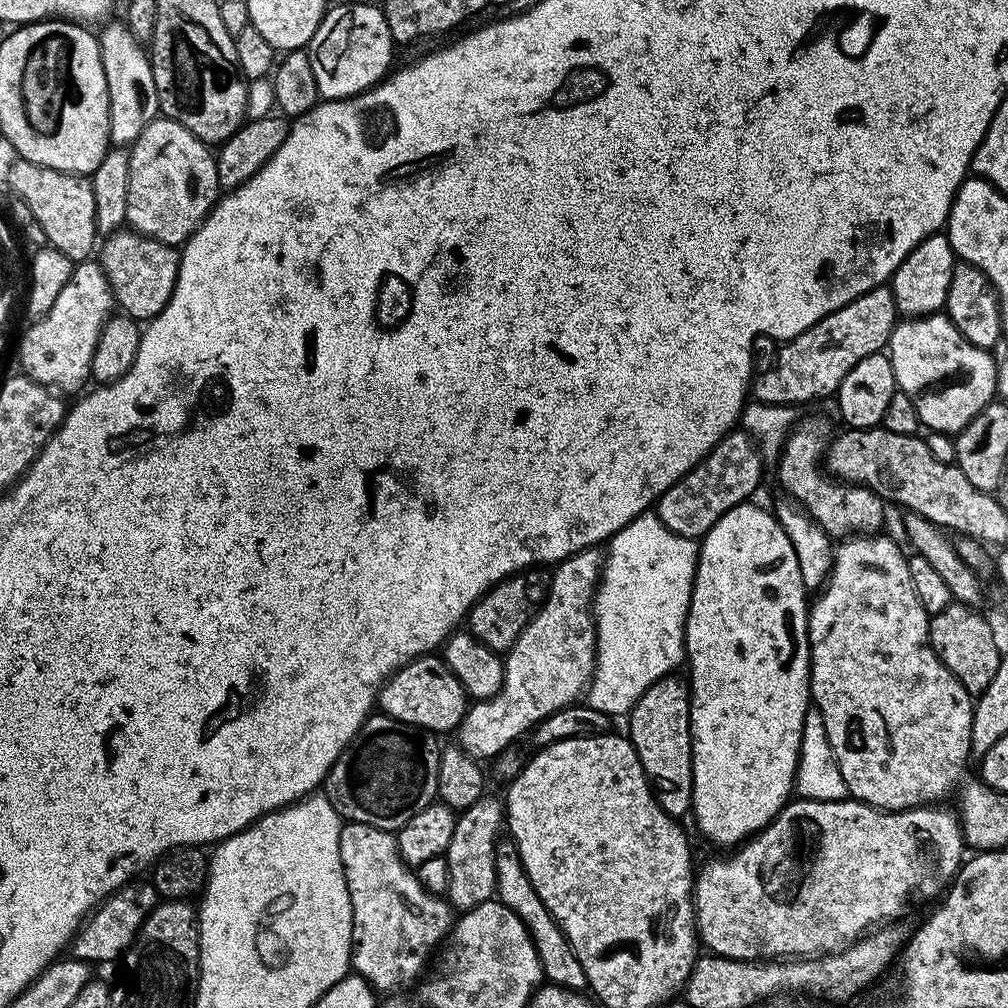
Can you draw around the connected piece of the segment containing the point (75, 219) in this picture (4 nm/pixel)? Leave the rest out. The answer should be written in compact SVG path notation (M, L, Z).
M16 158L13 161L8 168L8 184L38 218L45 241L74 262L89 259L98 244L91 179L84 174L38 166L29 160Z

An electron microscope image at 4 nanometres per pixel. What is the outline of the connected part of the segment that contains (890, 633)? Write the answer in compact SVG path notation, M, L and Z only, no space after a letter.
M885 534L873 535L853 535L851 538L845 539L844 544L835 549L832 558L832 571L828 574L828 579L819 593L817 600L813 599L810 604L810 611L808 614L808 645L812 651L812 679L810 681L810 700L817 710L822 714L822 722L826 722L826 738L830 738L830 746L834 758L840 767L842 778L848 787L848 796L854 800L860 800L863 804L870 804L874 808L881 810L903 810L906 808L919 808L921 806L931 805L939 796L944 796L956 783L960 780L960 775L964 772L964 763L970 760L970 753L972 751L972 714L974 711L974 698L962 686L962 682L958 682L958 678L954 678L954 674L950 674L950 670L943 664L936 656L936 651L932 649L932 644L928 641L928 622L929 614L922 606L922 602L918 602L918 594L914 594L914 582L910 582L910 570L908 569L908 556L905 553L900 553L900 548Z

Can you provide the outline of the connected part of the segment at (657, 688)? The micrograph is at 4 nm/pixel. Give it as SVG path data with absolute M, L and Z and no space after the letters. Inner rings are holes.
M669 674L663 676L638 702L632 707L627 717L628 729L626 735L631 740L634 750L644 767L644 773L648 775L649 781L655 782L654 791L656 801L662 806L667 816L681 818L692 812L692 724L690 718L690 688L687 683L679 680L679 675Z

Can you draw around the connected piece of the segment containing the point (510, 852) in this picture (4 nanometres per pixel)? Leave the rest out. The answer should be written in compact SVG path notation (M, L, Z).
M501 843L496 853L496 896L507 908L514 910L514 914L518 914L518 918L522 918L522 922L528 927L528 933L532 936L540 955L545 979L559 988L583 993L588 988L588 979L582 970L582 962L578 962L564 932L556 925L550 910L546 910L542 898L538 898L534 886L530 886L530 878L511 843Z

